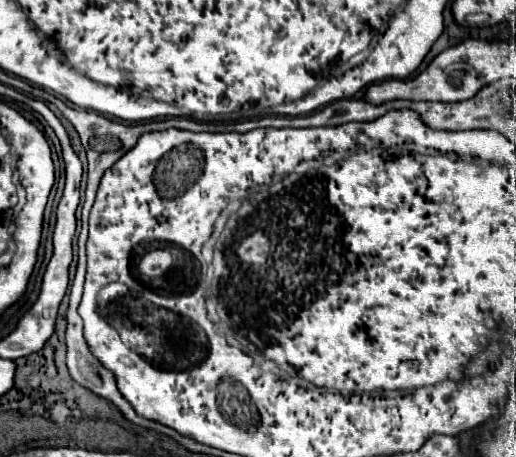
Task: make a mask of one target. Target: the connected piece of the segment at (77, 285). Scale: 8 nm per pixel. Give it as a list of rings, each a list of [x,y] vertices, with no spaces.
[[[78,246],[78,268],[76,268],[76,276],[74,276],[72,288],[70,288],[70,304],[68,304],[68,312],[66,312],[66,320],[68,320],[68,328],[66,328],[66,348],[68,348],[68,352],[66,352],[66,366],[68,366],[68,372],[70,372],[70,376],[72,376],[74,382],[78,382],[80,386],[88,388],[88,390],[94,392],[96,396],[100,396],[100,398],[112,402],[112,404],[122,412],[122,416],[124,416],[128,422],[146,428],[146,420],[140,418],[140,416],[132,410],[132,406],[122,398],[122,394],[118,392],[114,376],[112,376],[102,364],[98,364],[98,360],[96,360],[96,358],[90,354],[90,350],[86,348],[86,340],[84,340],[84,336],[82,336],[82,318],[78,316],[78,304],[80,304],[80,298],[82,298],[84,274],[86,274],[86,252],[84,252],[84,246]]]

